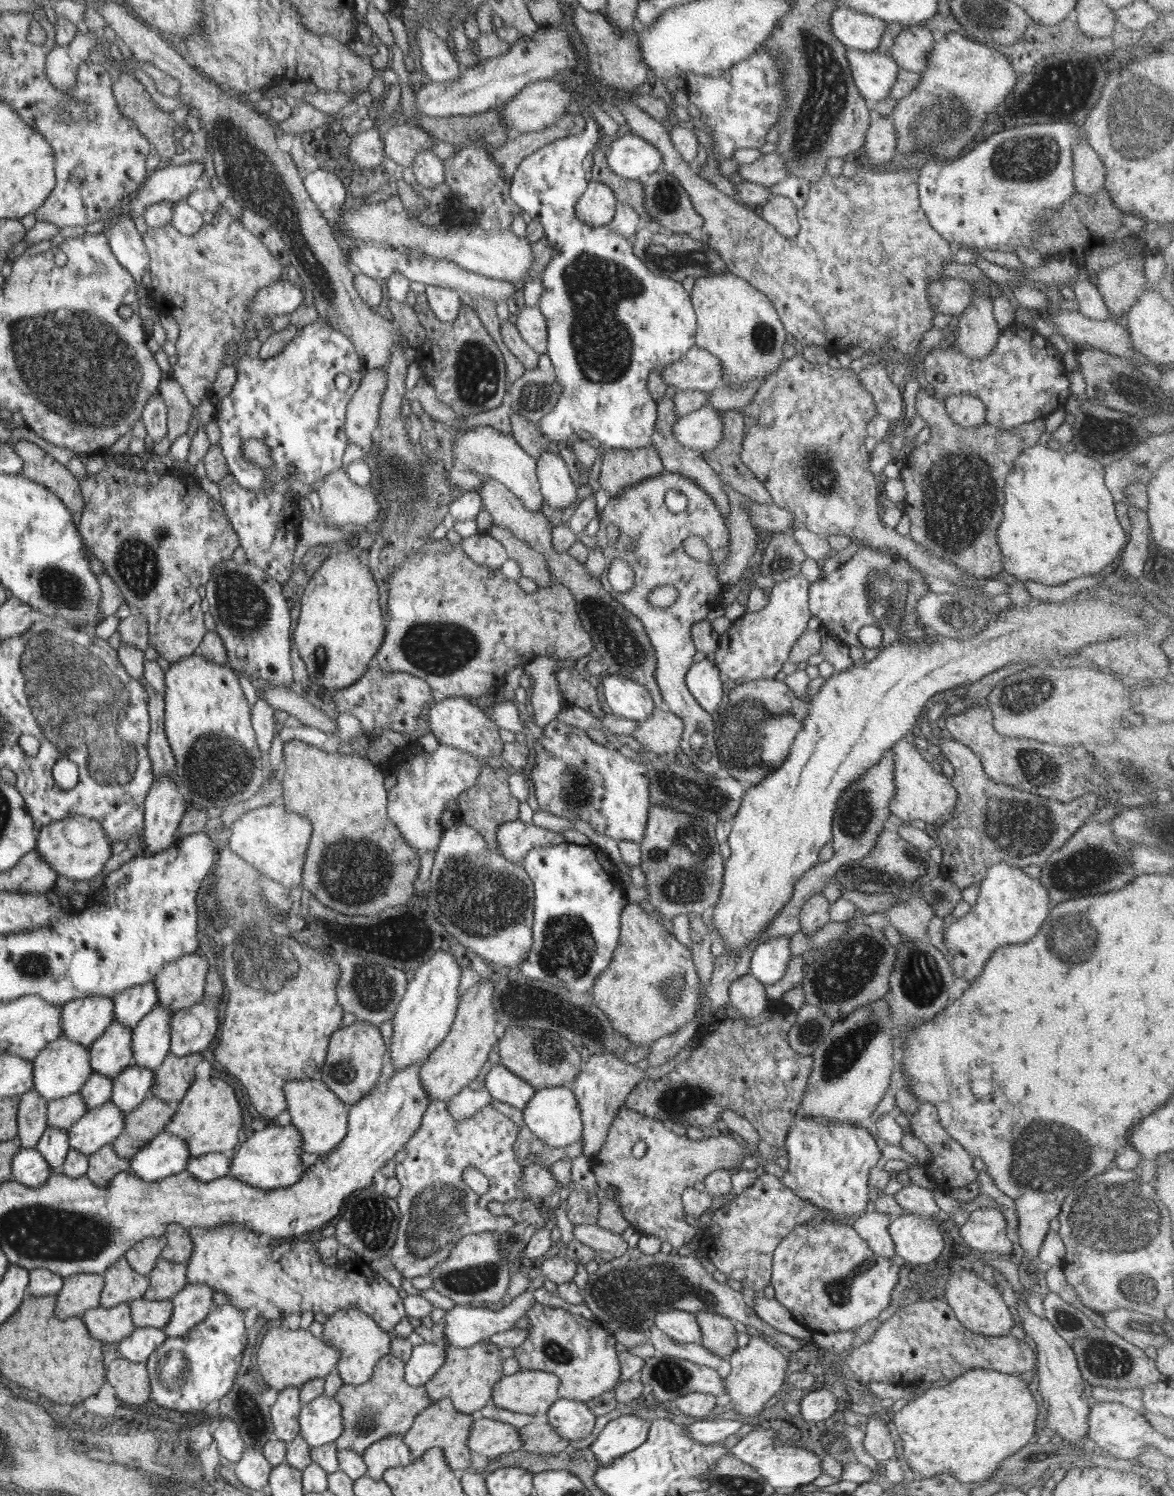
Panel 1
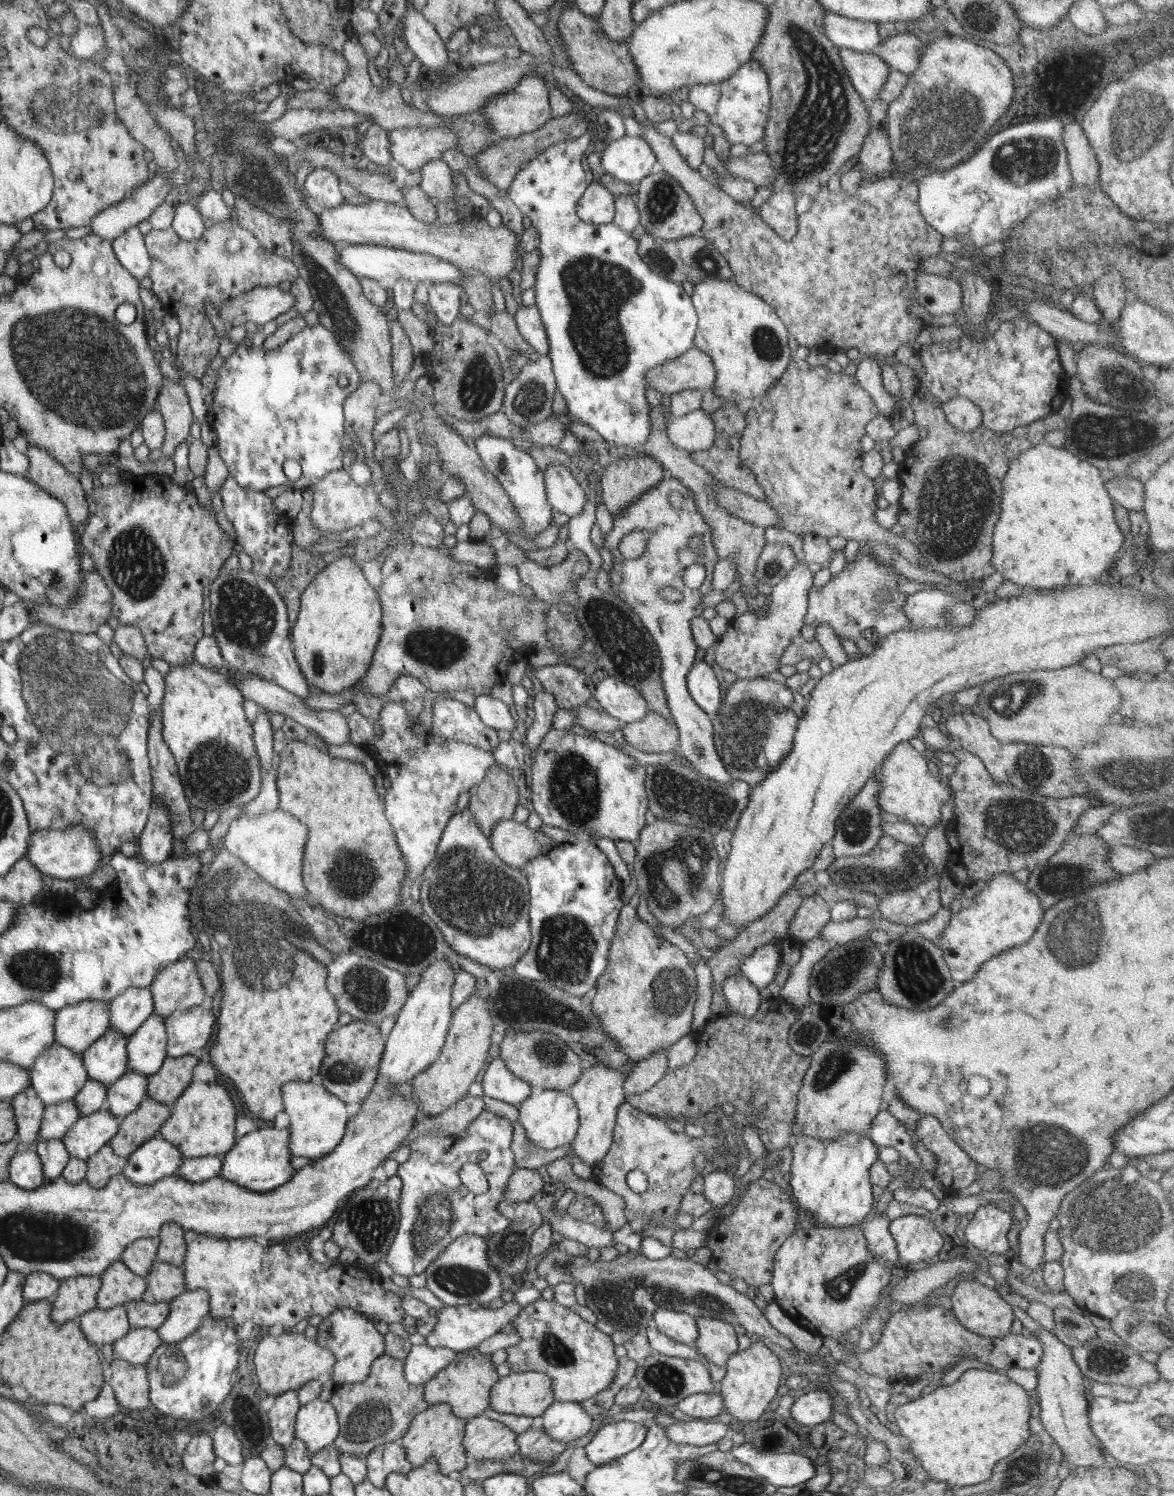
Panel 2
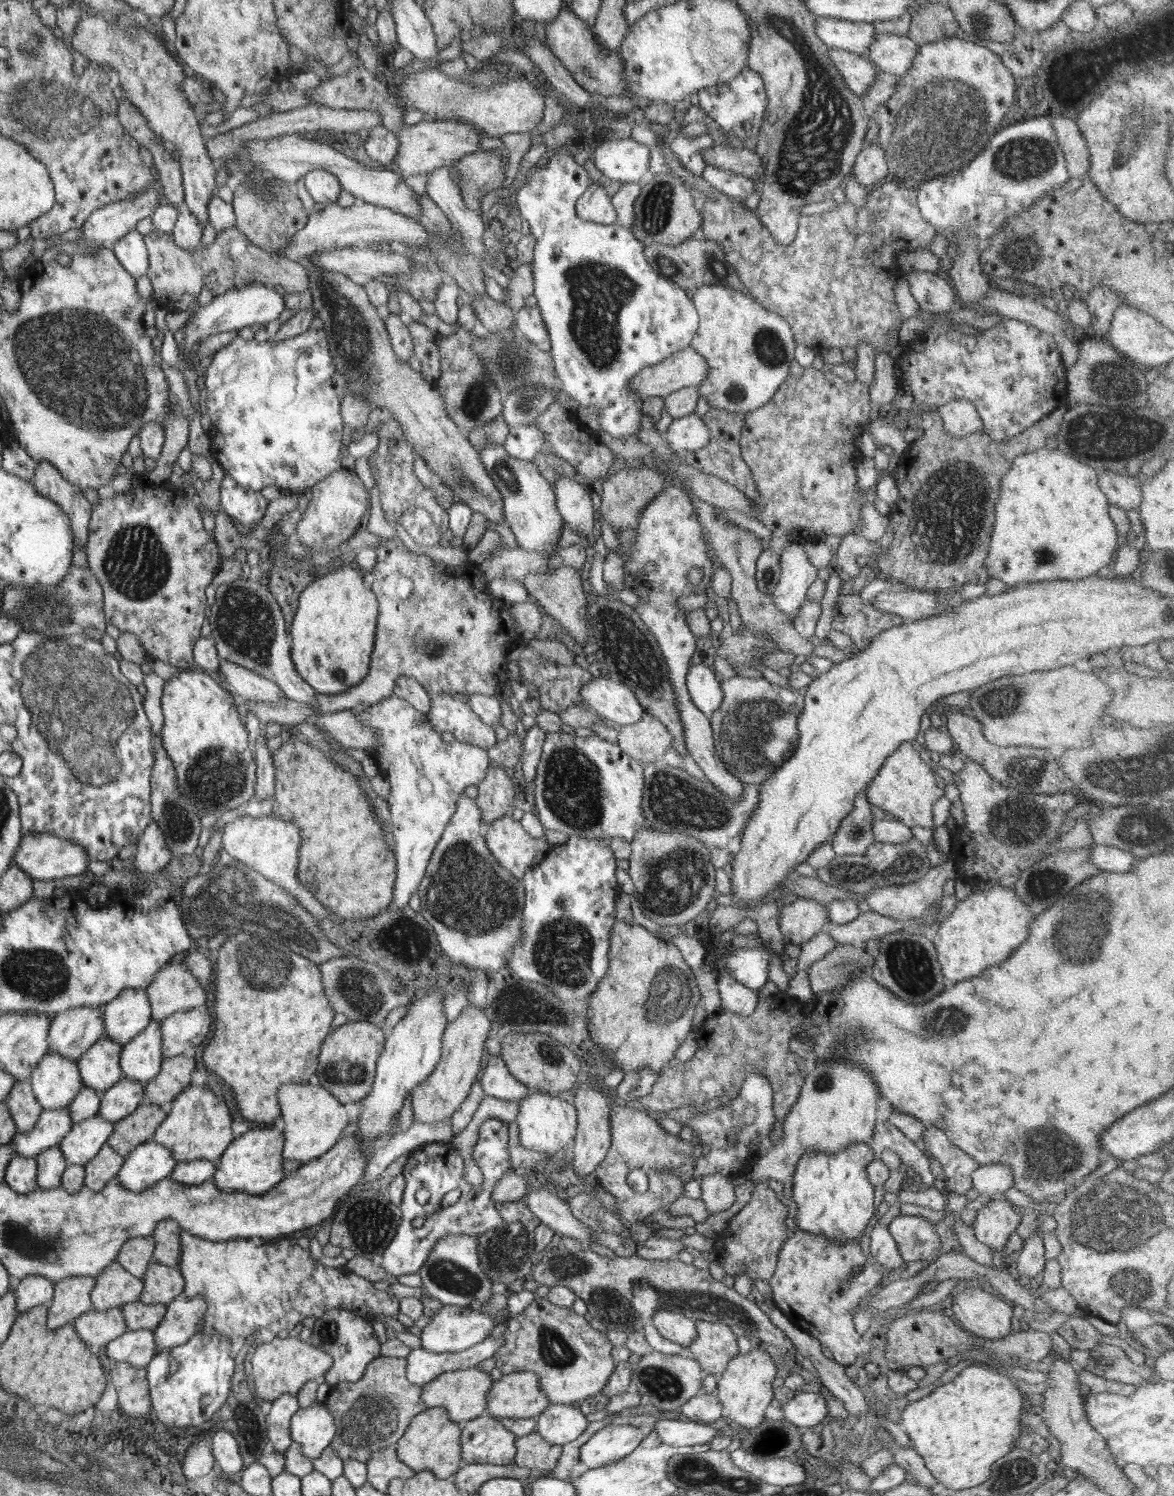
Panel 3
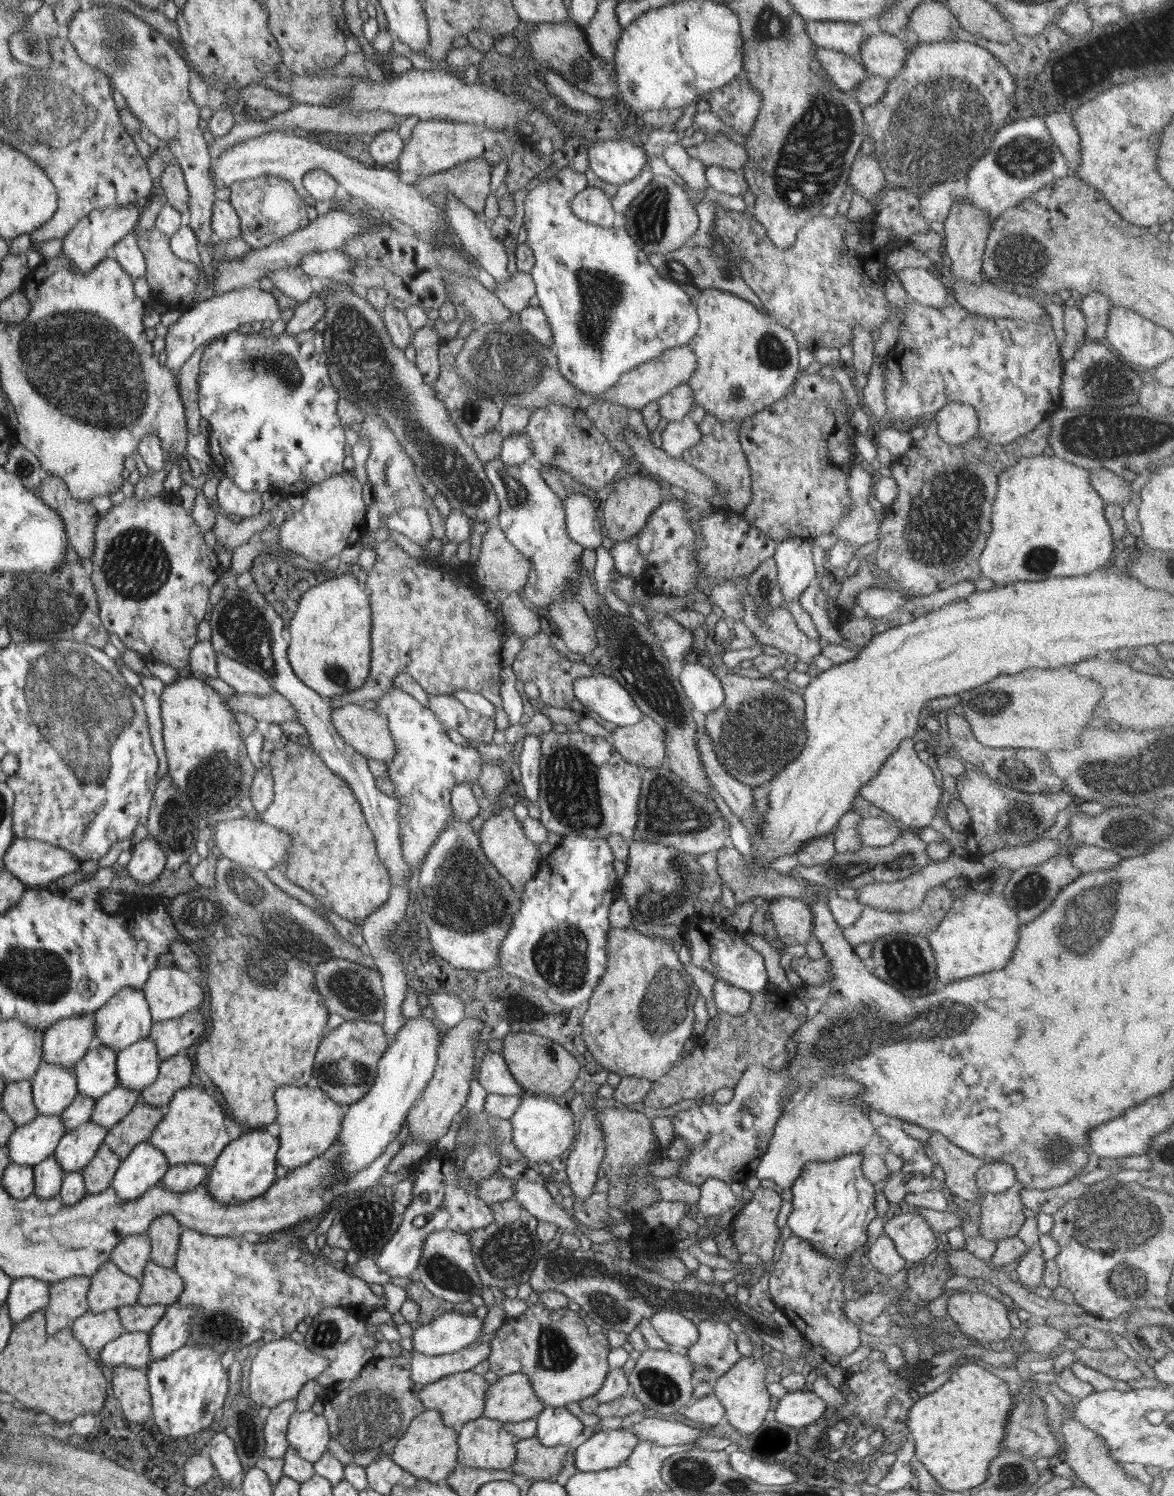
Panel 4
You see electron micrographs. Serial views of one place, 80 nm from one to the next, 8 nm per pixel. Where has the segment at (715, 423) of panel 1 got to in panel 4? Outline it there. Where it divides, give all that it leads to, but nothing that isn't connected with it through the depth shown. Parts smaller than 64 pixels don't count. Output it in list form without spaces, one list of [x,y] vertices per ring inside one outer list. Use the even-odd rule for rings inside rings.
[[[686,415],[680,420],[668,422],[661,437],[661,448],[671,457],[680,459],[686,449],[690,449],[699,444],[702,433],[690,415]]]

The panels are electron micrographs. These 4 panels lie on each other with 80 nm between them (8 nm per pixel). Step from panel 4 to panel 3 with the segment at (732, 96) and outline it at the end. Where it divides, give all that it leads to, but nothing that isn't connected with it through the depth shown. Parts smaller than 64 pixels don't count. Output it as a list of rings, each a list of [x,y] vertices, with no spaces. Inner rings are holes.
[[[745,67],[738,76],[726,84],[698,90],[689,97],[692,105],[700,107],[722,129],[735,136],[734,139],[745,140],[750,138],[754,140],[760,133],[762,117],[764,117],[768,105],[768,95],[763,86],[762,78],[754,70]]]

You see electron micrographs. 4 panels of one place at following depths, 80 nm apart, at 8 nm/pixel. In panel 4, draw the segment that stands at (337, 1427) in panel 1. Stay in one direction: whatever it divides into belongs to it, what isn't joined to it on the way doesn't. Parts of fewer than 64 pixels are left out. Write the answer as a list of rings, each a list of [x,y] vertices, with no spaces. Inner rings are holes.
[[[312,1409],[297,1410],[289,1420],[287,1439],[304,1460],[314,1464],[328,1448],[330,1430],[326,1418],[315,1414]]]

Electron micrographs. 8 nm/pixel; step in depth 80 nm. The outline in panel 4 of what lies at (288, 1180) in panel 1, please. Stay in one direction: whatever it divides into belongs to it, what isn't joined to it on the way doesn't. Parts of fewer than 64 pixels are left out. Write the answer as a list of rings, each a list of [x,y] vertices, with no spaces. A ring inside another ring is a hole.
[[[264,1129],[245,1130],[240,1138],[232,1141],[210,1166],[206,1182],[209,1193],[225,1205],[241,1203],[260,1195],[276,1181],[276,1152],[280,1151],[281,1140],[270,1136]]]

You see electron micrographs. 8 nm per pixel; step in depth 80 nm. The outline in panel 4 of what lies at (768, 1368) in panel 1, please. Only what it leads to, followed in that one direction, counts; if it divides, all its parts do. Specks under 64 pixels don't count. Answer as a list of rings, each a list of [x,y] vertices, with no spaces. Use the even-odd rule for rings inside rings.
[[[753,1355],[740,1357],[728,1372],[715,1383],[715,1396],[725,1408],[724,1420],[729,1422],[740,1434],[756,1432],[770,1408],[770,1393],[766,1389],[766,1372],[769,1364],[766,1357],[755,1358]]]

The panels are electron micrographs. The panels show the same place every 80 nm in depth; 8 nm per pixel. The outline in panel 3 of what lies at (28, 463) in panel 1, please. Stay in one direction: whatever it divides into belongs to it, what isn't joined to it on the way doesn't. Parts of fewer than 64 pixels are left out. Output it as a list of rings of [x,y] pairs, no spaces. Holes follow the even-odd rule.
[[[47,460],[37,462],[32,483],[42,496],[57,501],[58,506],[65,509],[66,516],[73,525],[74,544],[78,544],[78,548],[85,551],[90,538],[88,528],[92,523],[93,506],[84,496],[84,492],[68,482]]]

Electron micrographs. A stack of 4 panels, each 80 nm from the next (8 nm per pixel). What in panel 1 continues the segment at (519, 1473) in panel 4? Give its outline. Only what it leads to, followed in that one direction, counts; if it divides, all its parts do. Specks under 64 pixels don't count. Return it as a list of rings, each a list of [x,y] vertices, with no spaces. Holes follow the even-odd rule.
[[[549,1422],[530,1423],[520,1431],[523,1449],[535,1453],[559,1453],[569,1448],[571,1440],[560,1436]]]

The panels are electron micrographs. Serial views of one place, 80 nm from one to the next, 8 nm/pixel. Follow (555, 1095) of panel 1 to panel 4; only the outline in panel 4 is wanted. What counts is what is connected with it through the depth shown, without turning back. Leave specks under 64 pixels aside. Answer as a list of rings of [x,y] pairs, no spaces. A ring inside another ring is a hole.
[[[523,1094],[521,1103],[510,1118],[512,1142],[516,1150],[523,1154],[527,1162],[535,1166],[548,1162],[558,1164],[572,1148],[575,1141],[573,1106],[561,1106],[540,1094]]]

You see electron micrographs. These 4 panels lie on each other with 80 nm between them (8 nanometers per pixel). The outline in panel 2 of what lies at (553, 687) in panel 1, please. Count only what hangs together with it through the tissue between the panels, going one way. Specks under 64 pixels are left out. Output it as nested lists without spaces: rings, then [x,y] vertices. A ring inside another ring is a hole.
[[[546,689],[540,690],[533,698],[533,713],[535,713],[532,727],[527,730],[527,743],[532,749],[531,758],[536,754],[537,746],[542,742],[544,735],[551,729],[554,713],[559,709],[554,695]]]

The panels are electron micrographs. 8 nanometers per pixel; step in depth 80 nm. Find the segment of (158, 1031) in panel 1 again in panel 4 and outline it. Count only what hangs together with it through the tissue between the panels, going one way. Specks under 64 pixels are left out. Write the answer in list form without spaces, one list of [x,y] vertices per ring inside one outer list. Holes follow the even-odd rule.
[[[150,1037],[142,1038],[117,1055],[118,1085],[142,1092],[156,1081],[159,1064],[156,1044]]]

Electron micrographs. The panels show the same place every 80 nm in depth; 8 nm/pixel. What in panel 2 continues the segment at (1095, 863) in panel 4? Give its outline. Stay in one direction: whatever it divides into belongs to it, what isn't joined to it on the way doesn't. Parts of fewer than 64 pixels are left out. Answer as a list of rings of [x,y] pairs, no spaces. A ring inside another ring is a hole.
[[[1116,845],[1109,850],[1107,859],[1119,874],[1130,874],[1150,866],[1157,860],[1157,856],[1152,851],[1138,849],[1136,846]]]

